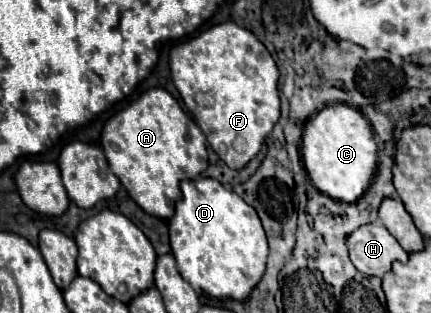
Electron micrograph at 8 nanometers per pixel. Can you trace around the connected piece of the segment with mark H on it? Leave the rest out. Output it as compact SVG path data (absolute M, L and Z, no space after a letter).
M380 222L356 228L348 236L348 250L352 264L370 276L384 276L394 260L408 262L408 252Z

